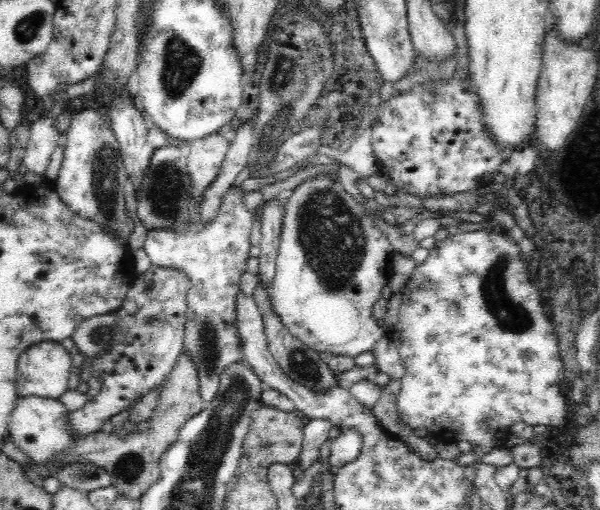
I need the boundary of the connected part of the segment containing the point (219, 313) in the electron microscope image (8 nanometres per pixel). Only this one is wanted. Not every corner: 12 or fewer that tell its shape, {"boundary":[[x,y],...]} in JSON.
{"boundary":[[226,192],[211,224],[150,230],[156,267],[188,276],[183,352],[201,398],[243,359],[236,293],[253,215]]}

